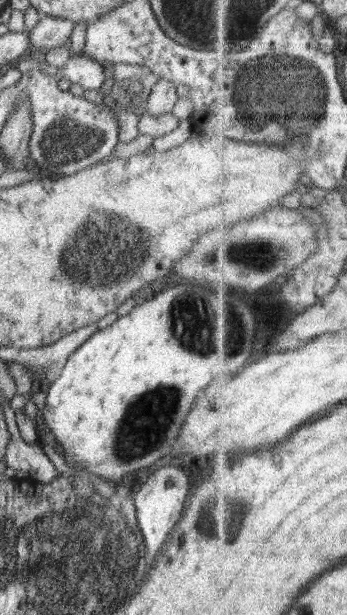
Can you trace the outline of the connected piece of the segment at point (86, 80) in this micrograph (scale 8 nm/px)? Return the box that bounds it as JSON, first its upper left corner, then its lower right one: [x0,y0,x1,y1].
[57,55,107,90]

